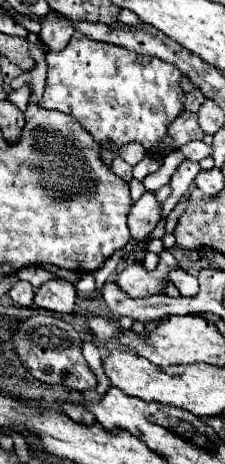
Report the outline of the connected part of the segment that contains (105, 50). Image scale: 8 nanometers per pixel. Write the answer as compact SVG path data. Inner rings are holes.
M78 31L72 35L72 39L62 51L48 51L46 65L46 85L39 106L74 115L98 143L112 141L116 147L122 147L124 143L138 141L150 153L156 153L160 147L160 139L166 135L166 129L176 119L176 115L180 115L180 111L184 109L196 113L204 101L200 89L194 89L188 95L182 93L180 89L182 73L178 67L172 67L160 59L152 59L148 55L136 55L134 51L128 51L124 47L92 41Z

